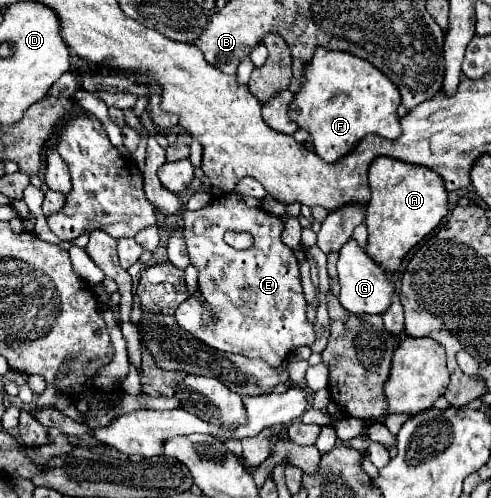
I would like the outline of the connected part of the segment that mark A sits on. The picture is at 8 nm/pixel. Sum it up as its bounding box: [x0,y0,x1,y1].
[364,156,448,272]

